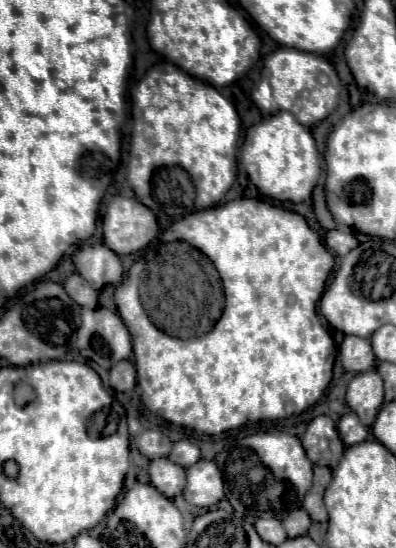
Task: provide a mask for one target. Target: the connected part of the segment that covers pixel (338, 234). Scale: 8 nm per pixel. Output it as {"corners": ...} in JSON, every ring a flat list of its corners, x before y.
{"corners":[[333,229,333,231,327,231,327,235,325,235,325,245,331,249,331,251,335,251,337,255,347,255,351,249,355,249,359,243,357,243,357,239,351,235,351,233,343,233,343,231,337,231,337,229]]}

